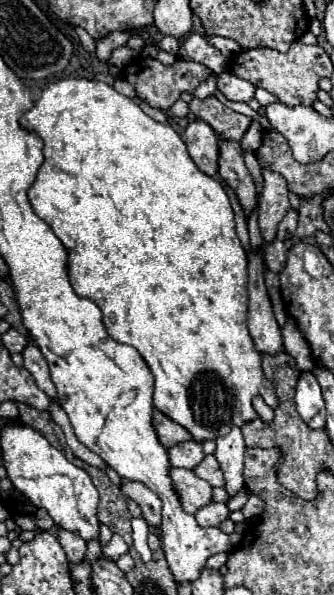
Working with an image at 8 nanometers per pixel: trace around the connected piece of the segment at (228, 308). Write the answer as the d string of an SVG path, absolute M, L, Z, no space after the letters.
M60 79L52 85L48 85L42 93L42 97L34 103L34 107L24 113L20 119L26 129L34 129L42 139L44 139L44 165L38 171L38 177L28 191L30 203L40 219L44 219L56 237L64 243L68 249L68 275L70 283L76 291L78 297L86 297L94 301L104 317L104 327L108 335L118 341L132 345L142 359L146 361L152 377L154 377L154 407L168 415L174 423L180 423L192 437L194 441L208 441L208 439L218 439L230 433L232 427L242 427L248 421L254 421L258 417L256 409L252 407L252 397L262 395L264 401L274 409L280 405L276 397L274 385L264 377L262 373L262 355L256 351L254 341L248 333L246 327L246 311L248 311L248 295L246 295L246 285L248 285L248 275L246 275L246 251L240 245L240 239L236 235L234 227L234 211L230 207L228 195L222 187L222 183L206 173L202 173L194 161L190 159L184 141L180 135L164 123L154 121L148 117L138 103L128 99L126 95L120 95L114 91L110 85L102 81L90 81L90 79Z

